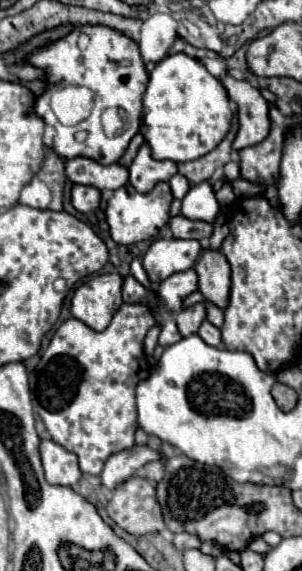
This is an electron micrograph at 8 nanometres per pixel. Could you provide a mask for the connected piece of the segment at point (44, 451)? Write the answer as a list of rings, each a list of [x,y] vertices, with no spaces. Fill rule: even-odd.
[[[41,441],[41,461],[51,485],[77,485],[83,477],[77,457],[55,441]]]

